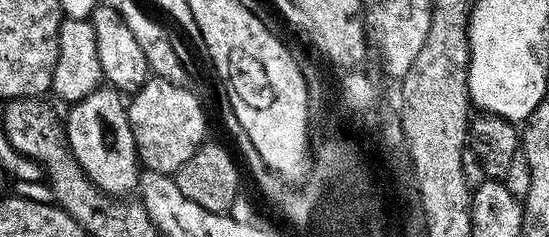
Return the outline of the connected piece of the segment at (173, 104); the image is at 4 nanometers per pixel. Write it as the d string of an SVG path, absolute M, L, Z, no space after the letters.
M152 76L127 101L128 121L134 134L136 155L143 167L150 172L172 176L205 143L208 120L200 100L191 92L191 87Z

